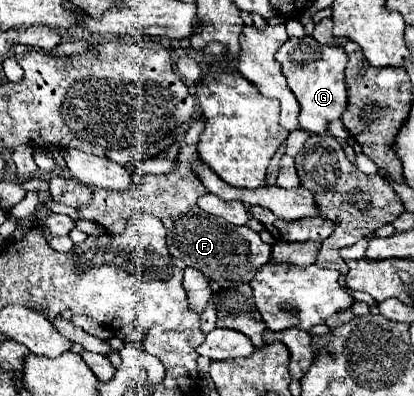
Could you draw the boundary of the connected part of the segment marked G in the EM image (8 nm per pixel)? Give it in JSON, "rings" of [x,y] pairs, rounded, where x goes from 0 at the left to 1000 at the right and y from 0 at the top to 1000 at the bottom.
{"rings":[[[700,93],[671,129],[667,154],[681,164],[681,184],[696,199],[700,230],[715,240],[725,260],[720,311],[734,331],[749,336],[787,336],[792,311],[821,301],[836,280],[841,220],[831,199],[831,174],[841,159],[841,139],[826,119],[773,114],[758,93]]]}

